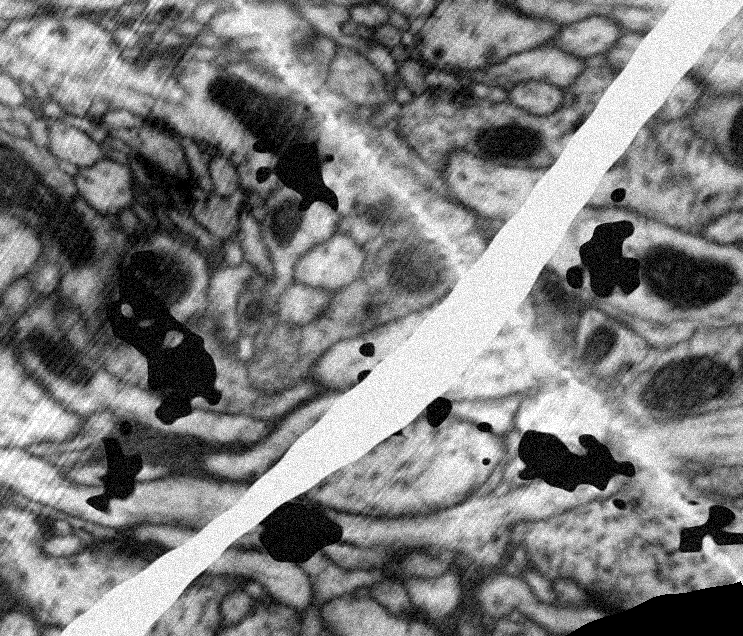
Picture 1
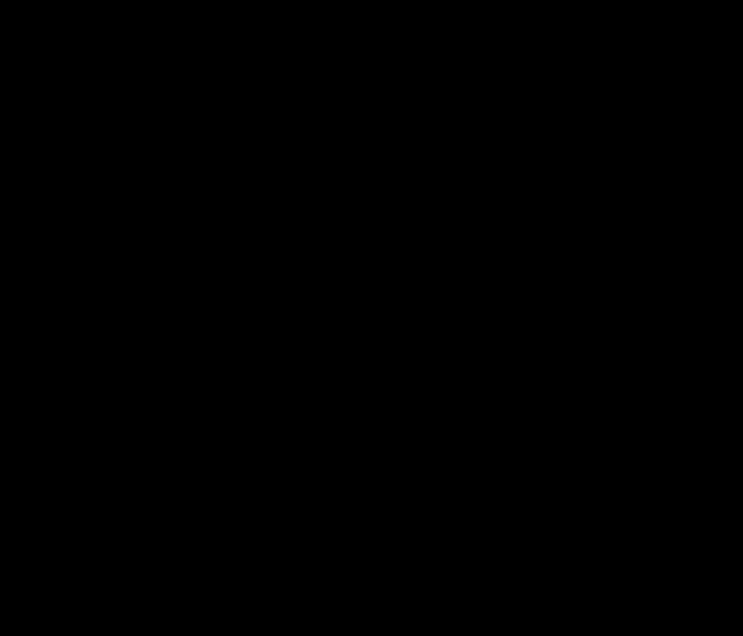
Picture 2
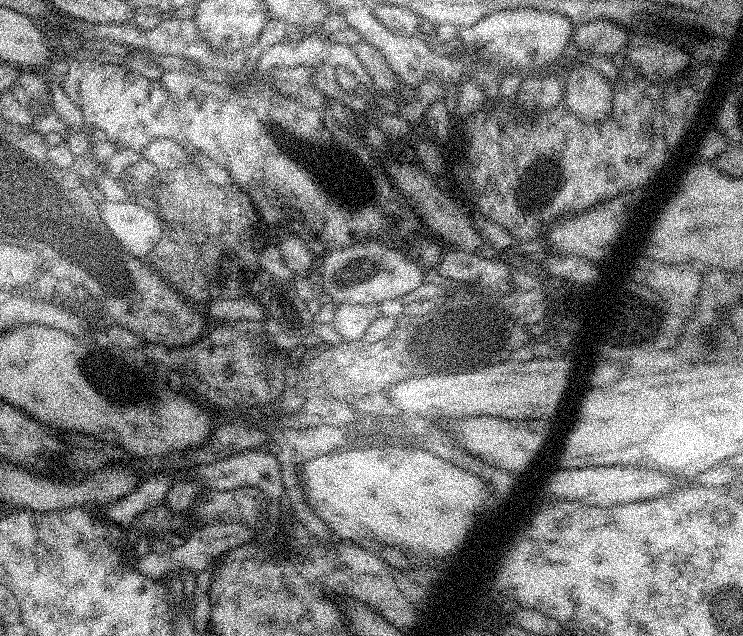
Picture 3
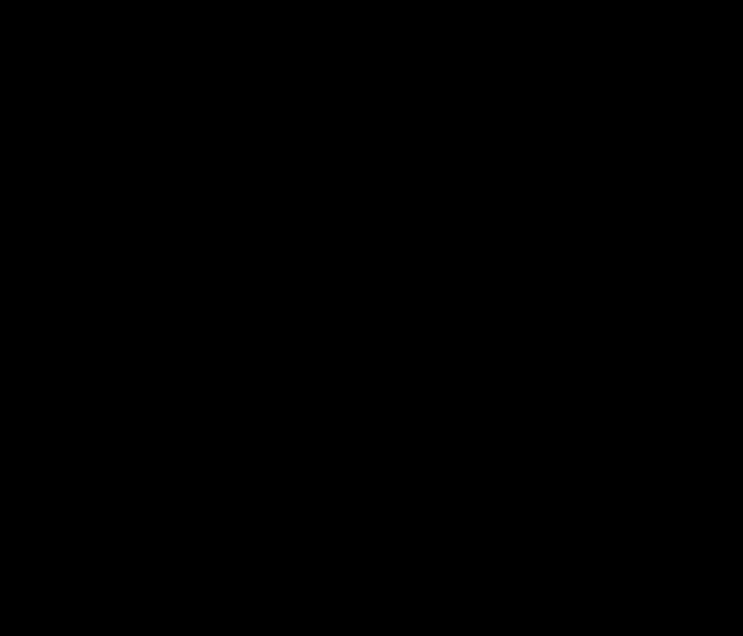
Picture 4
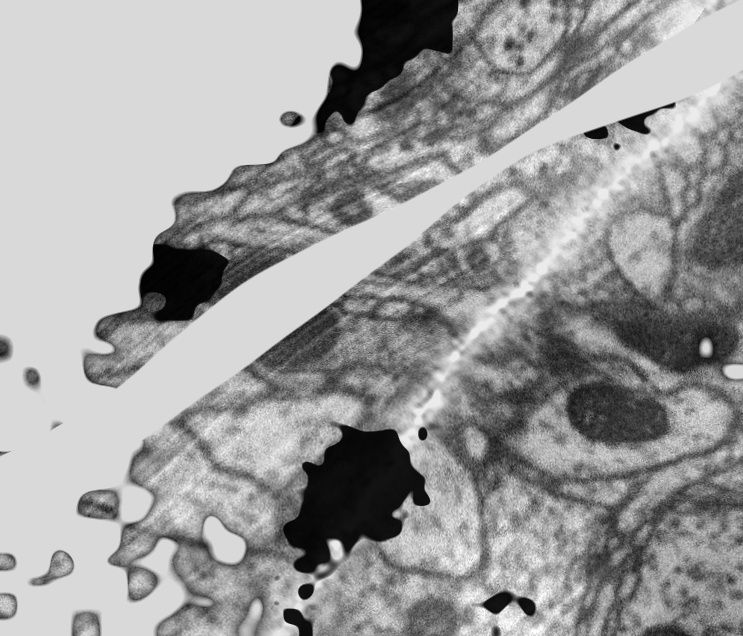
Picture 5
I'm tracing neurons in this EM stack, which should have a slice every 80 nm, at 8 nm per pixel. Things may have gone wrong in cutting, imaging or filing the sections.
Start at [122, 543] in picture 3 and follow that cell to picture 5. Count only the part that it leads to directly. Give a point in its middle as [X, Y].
[703, 576]

